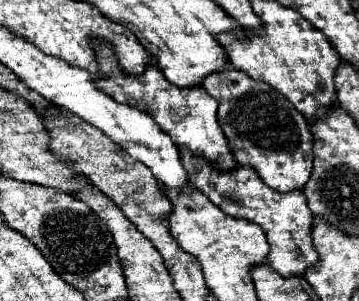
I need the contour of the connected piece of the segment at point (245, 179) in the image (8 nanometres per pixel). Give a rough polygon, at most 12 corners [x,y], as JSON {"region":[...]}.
{"region":[[179,150],[189,182],[263,228],[283,278],[317,266],[301,190],[277,194],[247,166],[219,172]]}

